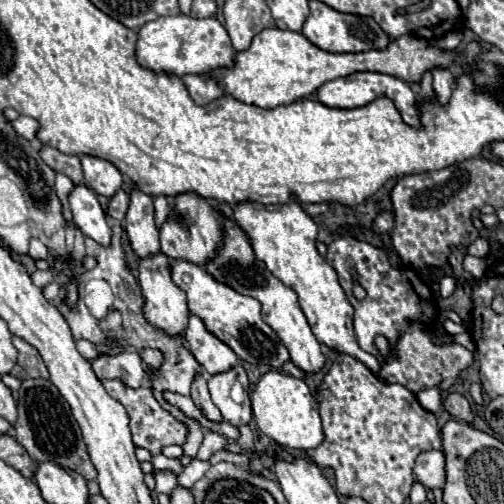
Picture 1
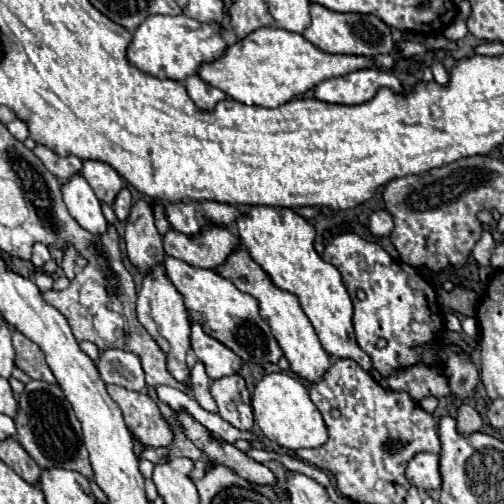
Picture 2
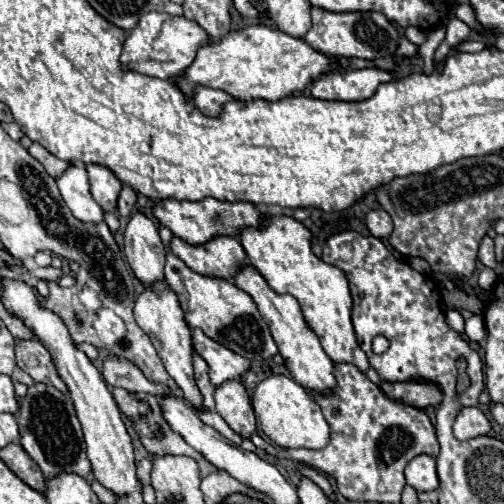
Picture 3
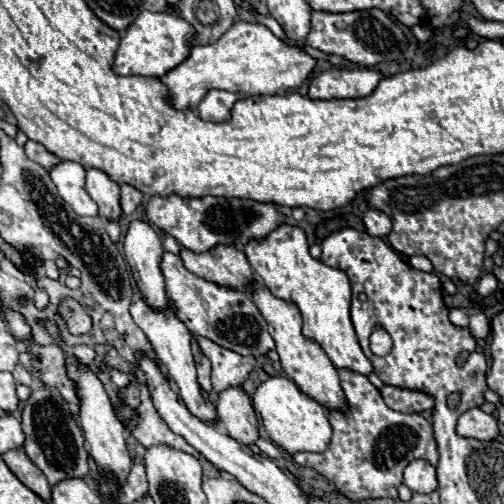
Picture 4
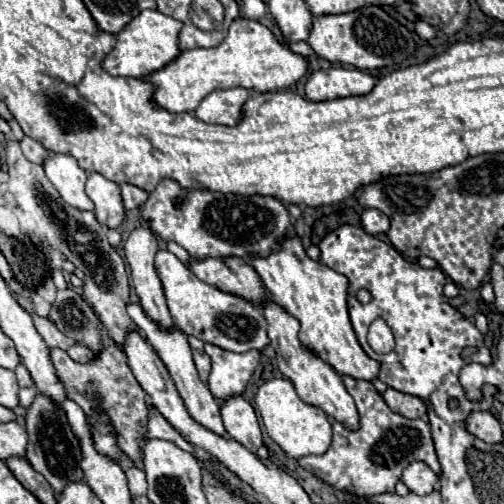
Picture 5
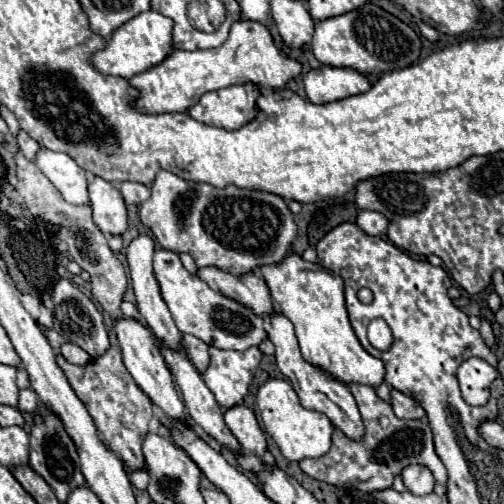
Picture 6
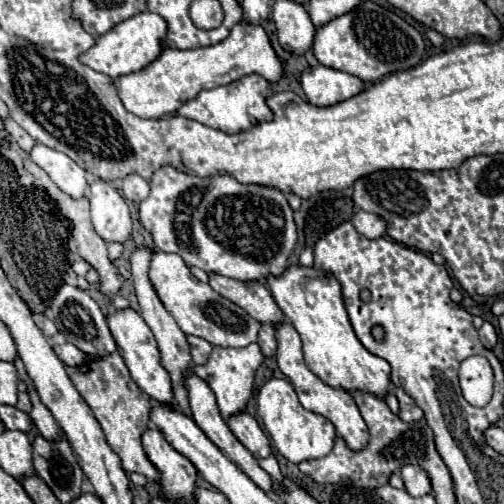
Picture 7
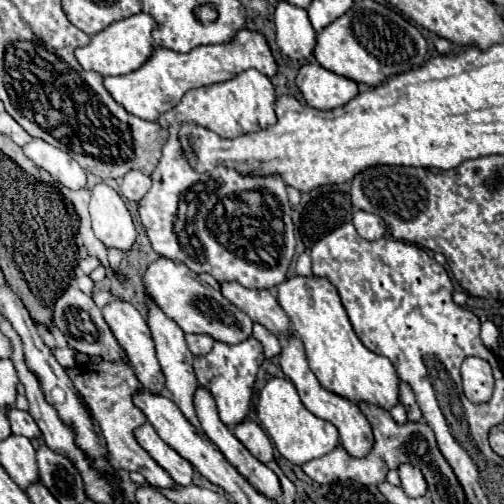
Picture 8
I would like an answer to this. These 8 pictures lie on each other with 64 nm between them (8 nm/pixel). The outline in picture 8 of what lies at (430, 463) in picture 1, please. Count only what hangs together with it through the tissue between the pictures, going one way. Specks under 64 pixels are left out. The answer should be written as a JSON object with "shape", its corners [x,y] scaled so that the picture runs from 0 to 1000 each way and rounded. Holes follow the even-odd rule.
{"shape":[[[798,921],[790,929],[794,937],[794,952],[798,952],[798,968],[810,984],[817,988],[829,988],[829,984],[841,984],[845,972],[849,972],[849,960],[833,937],[833,929],[817,925],[817,921]]]}

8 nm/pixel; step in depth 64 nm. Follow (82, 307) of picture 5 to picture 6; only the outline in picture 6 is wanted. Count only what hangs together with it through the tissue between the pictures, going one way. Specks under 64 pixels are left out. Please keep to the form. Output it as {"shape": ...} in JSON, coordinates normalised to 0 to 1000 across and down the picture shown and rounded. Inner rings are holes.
{"shape":[[[115,552],[111,563],[107,563],[107,615],[103,615],[103,627],[107,627],[107,655],[115,663],[123,663],[127,671],[135,671],[139,679],[155,683],[159,690],[167,690],[183,710],[202,706],[214,694],[218,675],[214,675],[214,663],[210,663],[210,647],[202,639],[198,615],[190,611],[190,603],[175,587],[167,587],[163,575],[155,575],[131,552]]]}

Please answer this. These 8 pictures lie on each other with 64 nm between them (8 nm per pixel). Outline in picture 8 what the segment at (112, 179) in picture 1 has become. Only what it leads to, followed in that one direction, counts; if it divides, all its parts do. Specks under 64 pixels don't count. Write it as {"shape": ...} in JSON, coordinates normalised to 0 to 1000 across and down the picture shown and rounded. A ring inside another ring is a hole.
{"shape":[[[194,361],[183,373],[179,429],[183,429],[187,464],[210,488],[238,492],[242,500],[258,496],[270,472],[262,429],[238,385],[210,361]]]}

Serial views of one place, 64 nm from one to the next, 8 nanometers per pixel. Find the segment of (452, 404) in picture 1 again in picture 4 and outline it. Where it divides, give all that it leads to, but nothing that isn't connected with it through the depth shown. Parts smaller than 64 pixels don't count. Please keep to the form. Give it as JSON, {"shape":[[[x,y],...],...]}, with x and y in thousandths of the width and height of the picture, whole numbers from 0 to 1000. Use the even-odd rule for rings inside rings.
{"shape":[[[933,810],[909,829],[905,857],[921,869],[976,873],[988,865],[988,837],[952,810]]]}

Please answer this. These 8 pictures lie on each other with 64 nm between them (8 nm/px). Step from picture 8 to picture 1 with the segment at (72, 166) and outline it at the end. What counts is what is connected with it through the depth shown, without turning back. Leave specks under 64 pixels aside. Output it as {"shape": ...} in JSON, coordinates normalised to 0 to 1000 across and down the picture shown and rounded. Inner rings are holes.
{"shape":[[[151,369],[143,377],[135,401],[139,401],[147,440],[167,460],[167,468],[183,472],[198,488],[218,488],[222,456],[210,440],[210,425],[206,425],[198,401],[190,397],[187,381],[167,369]]]}

